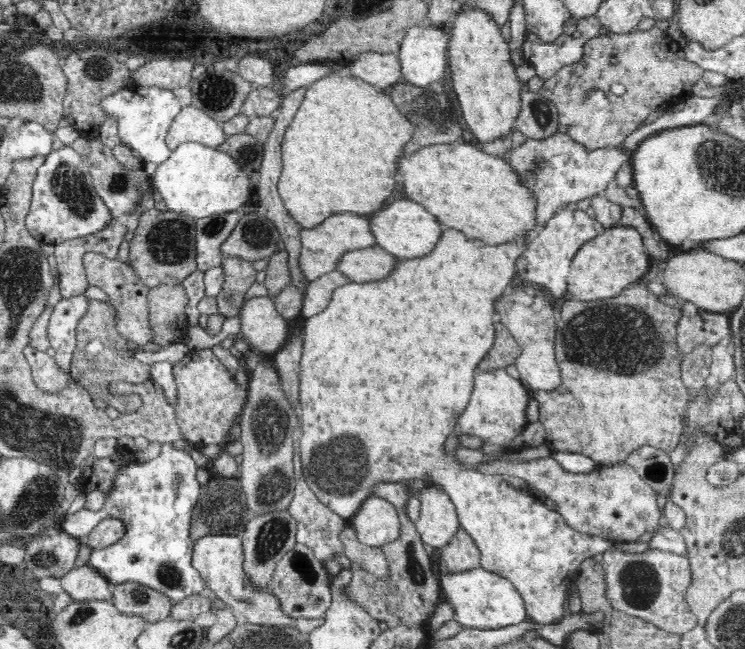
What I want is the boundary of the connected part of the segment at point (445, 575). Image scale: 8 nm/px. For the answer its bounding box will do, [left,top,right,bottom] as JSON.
[438,568,528,630]

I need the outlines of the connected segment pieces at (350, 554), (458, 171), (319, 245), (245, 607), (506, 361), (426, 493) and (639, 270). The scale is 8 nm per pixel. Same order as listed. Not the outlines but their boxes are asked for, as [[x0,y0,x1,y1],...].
[[339,520,390,580],[398,139,539,246],[300,211,378,282],[192,533,294,627],[478,319,520,370],[414,485,460,549],[565,225,649,301]]

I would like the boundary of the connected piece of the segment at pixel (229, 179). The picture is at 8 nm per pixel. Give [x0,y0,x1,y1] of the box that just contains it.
[150,142,256,219]

